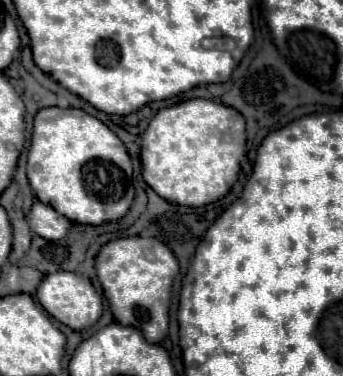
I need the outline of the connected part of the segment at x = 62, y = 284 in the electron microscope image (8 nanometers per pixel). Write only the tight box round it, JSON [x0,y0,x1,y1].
[36,270,102,332]

